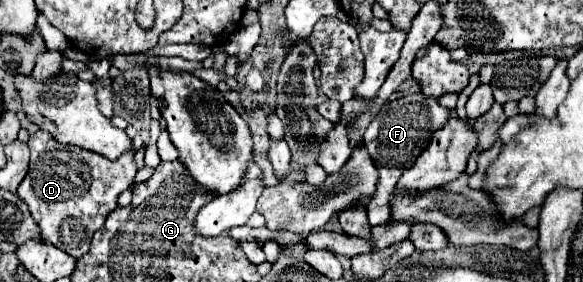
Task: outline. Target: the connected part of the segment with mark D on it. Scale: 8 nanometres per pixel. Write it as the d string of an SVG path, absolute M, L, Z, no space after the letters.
M38 129L36 133L30 135L28 147L32 153L30 155L30 169L18 187L18 195L26 201L34 221L40 225L44 241L52 243L54 247L58 247L78 259L90 251L92 235L104 225L108 213L112 213L116 209L118 195L132 187L132 179L136 173L134 151L130 149L130 153L122 153L120 159L110 161L110 159L106 159L98 153L92 153L88 149L80 149L74 145L62 145L62 143L54 141L54 137L50 137L50 133L42 131L42 129Z

